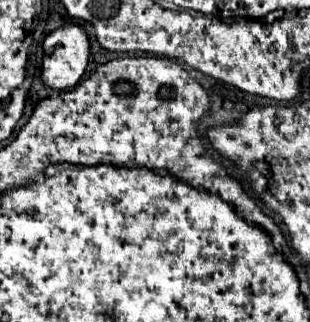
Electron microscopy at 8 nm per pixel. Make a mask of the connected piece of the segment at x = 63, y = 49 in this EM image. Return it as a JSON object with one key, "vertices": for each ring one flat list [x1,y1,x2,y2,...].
{"vertices":[[65,25,43,41,41,79,45,87,67,91,77,85,89,61,89,39,79,25]]}

